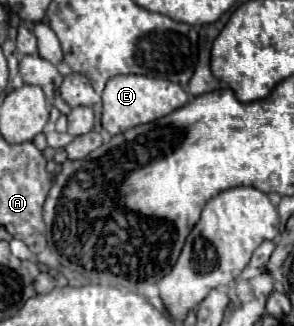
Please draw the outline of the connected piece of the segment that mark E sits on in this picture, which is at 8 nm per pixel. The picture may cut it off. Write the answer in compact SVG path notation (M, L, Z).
M125 74L125 76L113 76L105 90L103 90L103 128L115 136L123 134L125 130L131 130L133 126L153 122L157 118L163 118L171 114L173 110L185 106L189 102L189 94L175 82L163 80L163 78L149 78L149 76L137 76L137 74Z

